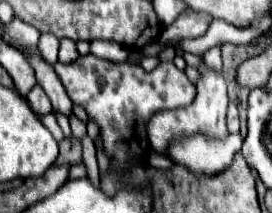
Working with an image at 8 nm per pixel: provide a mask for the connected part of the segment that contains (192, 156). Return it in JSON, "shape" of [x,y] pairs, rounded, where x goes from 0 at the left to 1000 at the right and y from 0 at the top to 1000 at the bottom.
{"shape":[[[706,634],[618,700],[618,737],[640,765],[669,765],[713,812],[757,822],[787,803],[824,803],[853,756],[853,728],[890,690],[882,634],[838,634],[824,671],[794,653],[750,653],[743,634]]]}

